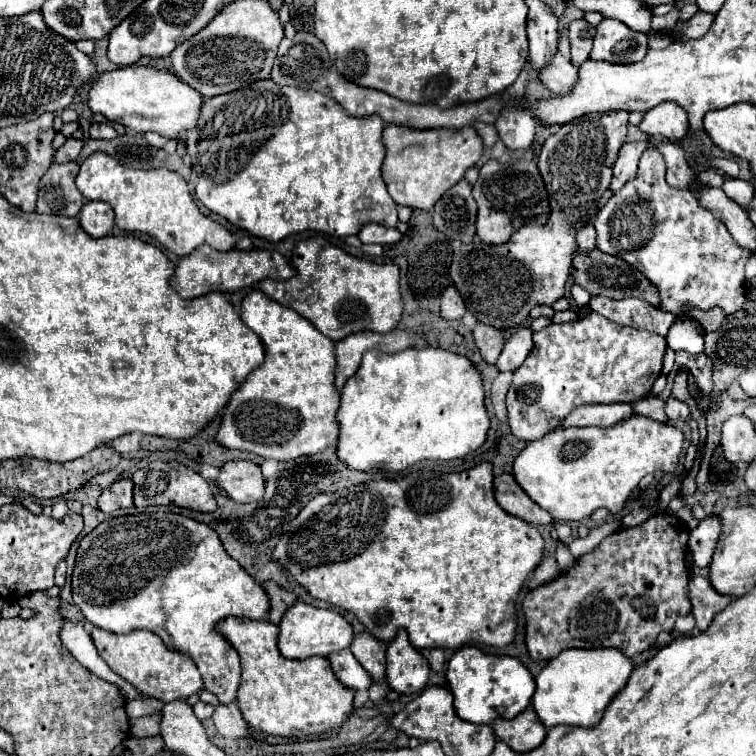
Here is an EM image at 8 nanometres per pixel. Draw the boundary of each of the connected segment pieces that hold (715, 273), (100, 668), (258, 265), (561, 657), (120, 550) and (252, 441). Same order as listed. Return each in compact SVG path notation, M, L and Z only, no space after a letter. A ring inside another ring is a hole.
M648 148L640 158L638 174L596 214L596 246L636 266L654 282L666 312L678 314L682 304L690 304L702 310L718 306L726 314L734 314L746 300L744 266L752 254L738 246L726 226L704 210L690 192L670 188L664 172L662 156ZM638 200L648 202L640 204L640 214L646 214L646 220L638 218Z
M66 620L66 622L62 624L60 638L62 638L62 644L70 650L70 654L72 654L82 666L86 666L88 670L92 670L96 676L100 676L100 678L104 678L104 680L108 680L108 682L114 682L118 688L122 688L122 692L124 692L124 696L126 696L128 700L140 696L138 690L134 690L128 682L124 682L122 678L118 678L118 676L106 666L106 662L98 656L96 646L94 646L94 642L92 642L92 638L90 638L90 634L86 632L86 628L84 628L82 622L78 622L78 620Z
M200 246L194 250L190 256L180 258L180 264L176 268L172 286L178 292L180 298L198 298L208 292L238 292L248 286L256 286L264 278L274 278L274 280L288 280L294 276L294 266L284 260L284 256L268 250L230 250L230 252L218 252L210 246Z
M568 648L562 650L556 658L552 658L546 668L536 676L536 692L532 696L532 706L542 720L546 728L566 724L566 726L582 726L590 728L596 726L606 710L606 706L614 700L614 696L626 686L628 678L634 672L634 664L630 658L626 658L620 650L610 650L610 648L598 648L598 650L582 650L582 648Z
M174 512L116 516L104 520L90 534L86 534L80 540L76 554L72 598L82 610L84 618L102 630L114 634L150 630L156 632L168 648L190 656L202 674L204 690L216 694L220 704L236 702L242 668L240 656L216 630L216 624L224 616L266 620L266 610L270 610L270 598L266 598L266 590L262 590L262 586L234 558L228 556L218 534L210 526Z
M252 290L240 306L240 316L244 324L254 330L266 346L264 364L246 378L246 382L232 394L230 404L222 414L222 428L218 432L218 442L226 448L254 452L262 458L274 460L294 460L300 456L310 456L334 446L338 442L336 414L340 406L340 390L334 384L336 378L336 354L334 340L322 336L322 332L306 322L292 308L268 298L260 290Z

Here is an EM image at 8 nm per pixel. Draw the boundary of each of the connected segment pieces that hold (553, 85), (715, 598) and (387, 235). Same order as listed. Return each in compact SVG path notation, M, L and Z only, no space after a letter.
M560 34L558 54L546 66L546 70L542 70L538 74L538 78L554 94L566 94L566 92L570 92L576 86L576 82L578 82L578 66L574 66L570 62L570 44L568 44L568 36L566 34Z
M694 576L688 584L688 590L692 600L692 614L696 618L696 626L700 632L704 632L714 620L714 616L734 600L732 596L718 594L708 582L708 578L702 576Z
M366 224L358 238L362 240L362 244L396 244L402 240L402 234L398 228L386 228L382 224Z

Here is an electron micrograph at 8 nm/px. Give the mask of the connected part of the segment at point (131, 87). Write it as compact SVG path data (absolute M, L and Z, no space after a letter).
M122 66L112 72L104 72L88 94L88 106L92 112L104 114L108 120L124 124L136 132L156 132L164 138L182 140L186 132L198 126L198 118L204 106L202 94L186 82L178 80L168 70L156 70L150 66Z

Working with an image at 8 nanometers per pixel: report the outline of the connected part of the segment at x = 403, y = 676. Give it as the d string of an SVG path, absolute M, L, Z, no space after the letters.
M398 630L386 650L386 678L390 688L400 694L412 694L428 684L428 676L428 660L410 646L406 630Z

